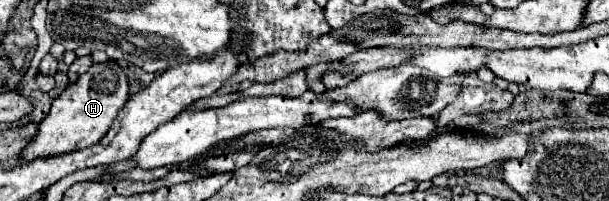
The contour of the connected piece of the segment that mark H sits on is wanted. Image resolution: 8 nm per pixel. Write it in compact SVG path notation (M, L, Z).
M107 60L107 62L93 64L85 74L81 74L75 82L71 82L53 100L49 116L39 124L39 134L21 152L21 158L31 160L37 156L55 156L61 152L71 152L95 144L105 136L117 112L125 106L125 100L129 100L129 82L119 62Z

